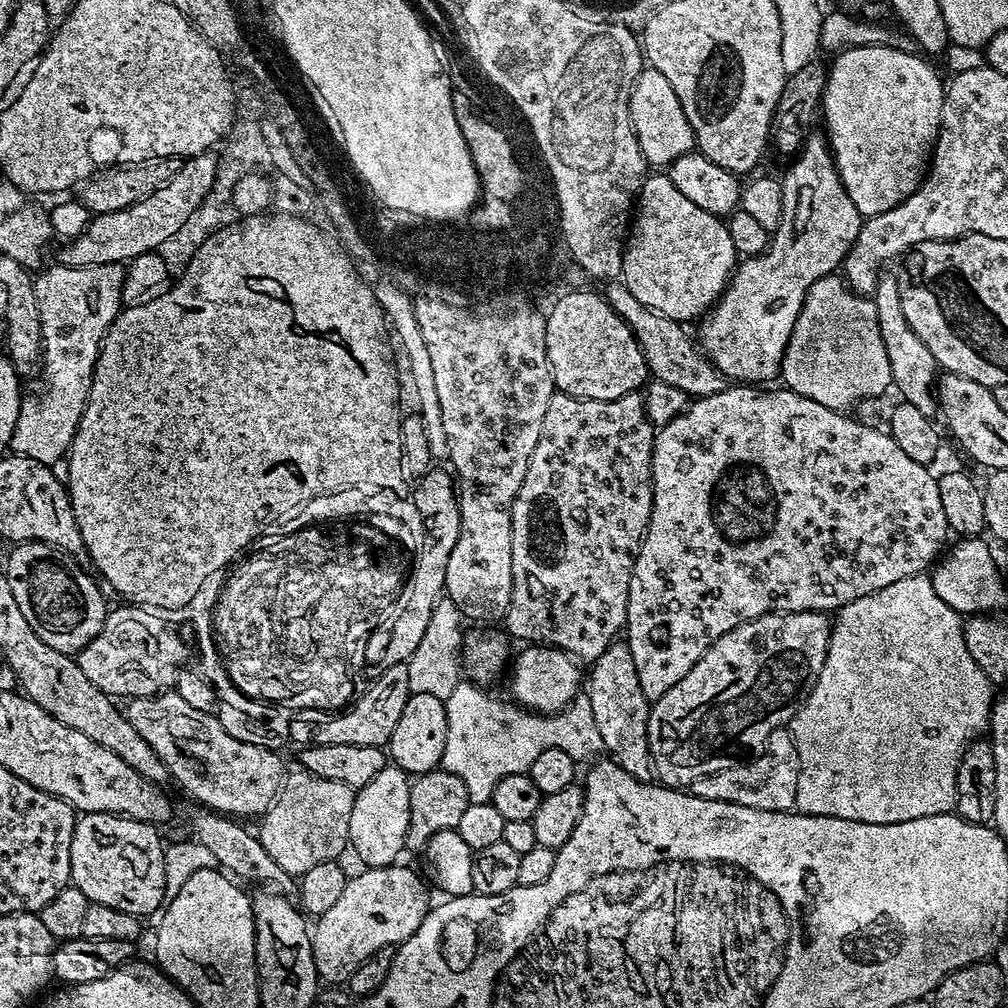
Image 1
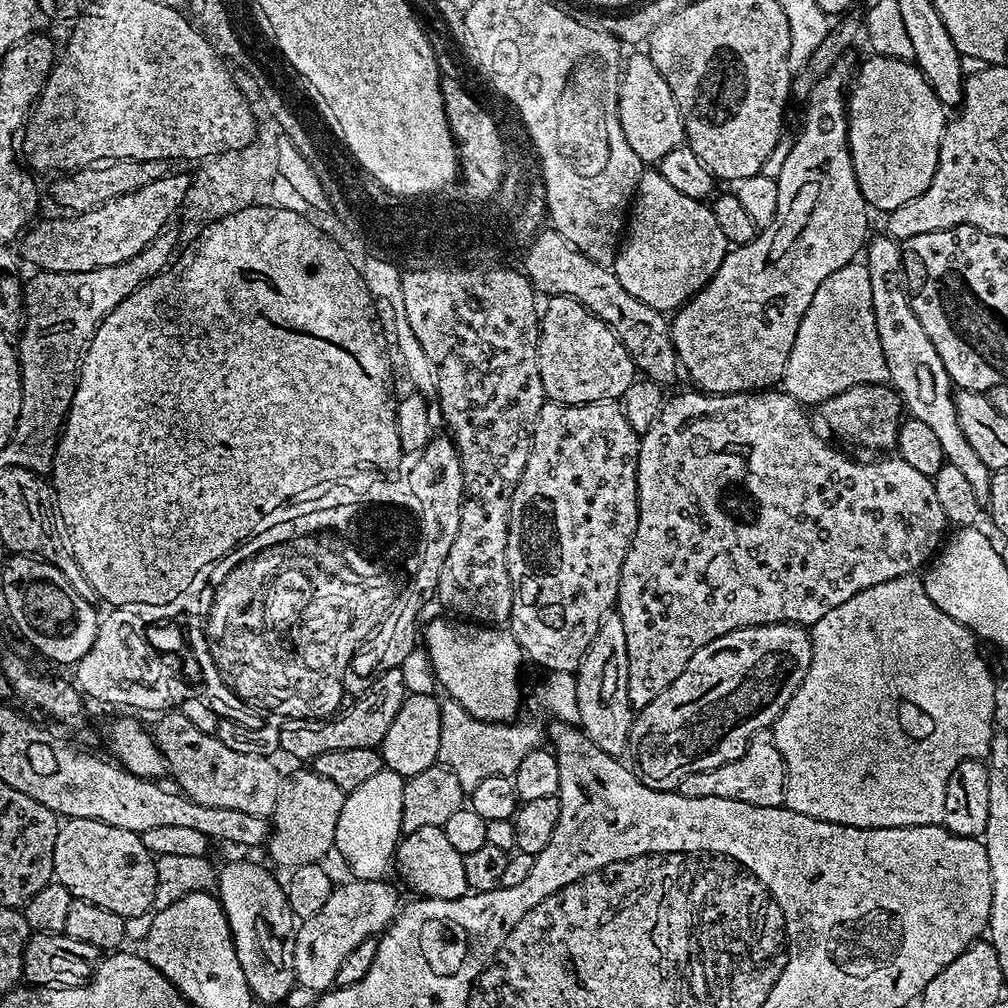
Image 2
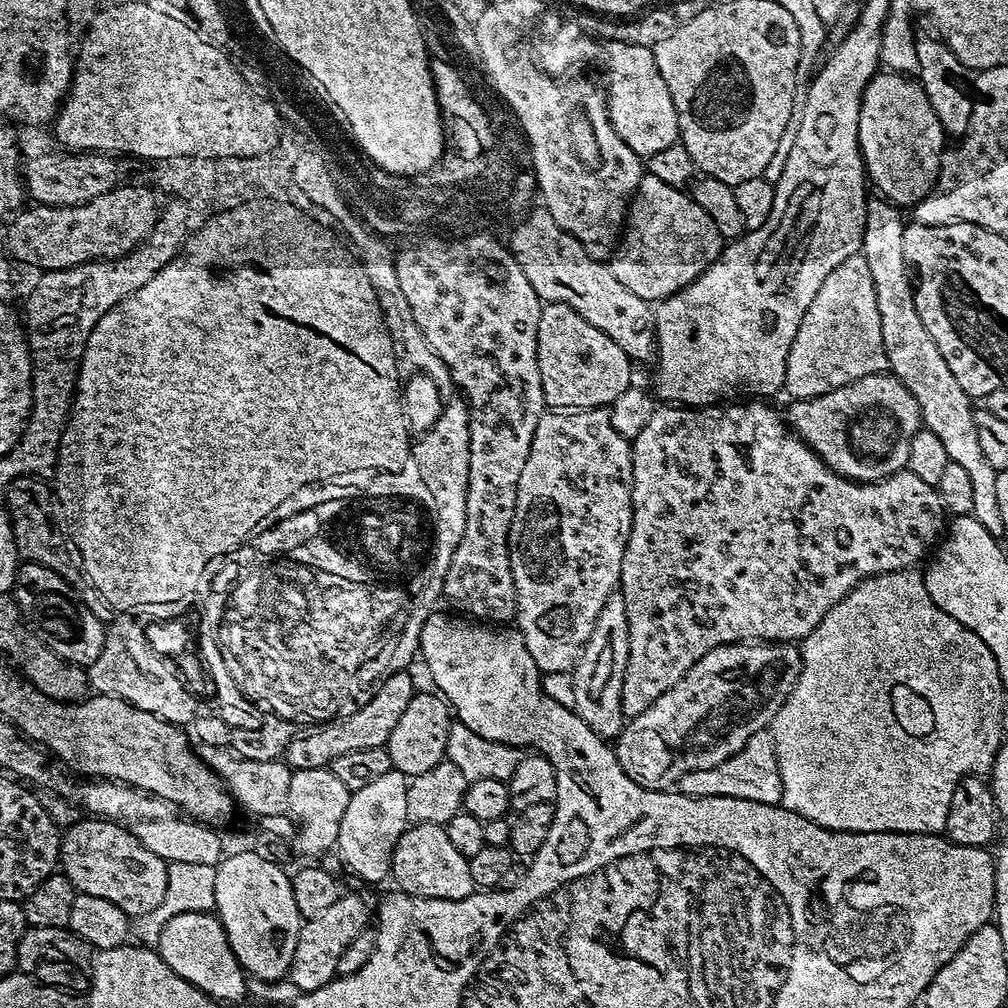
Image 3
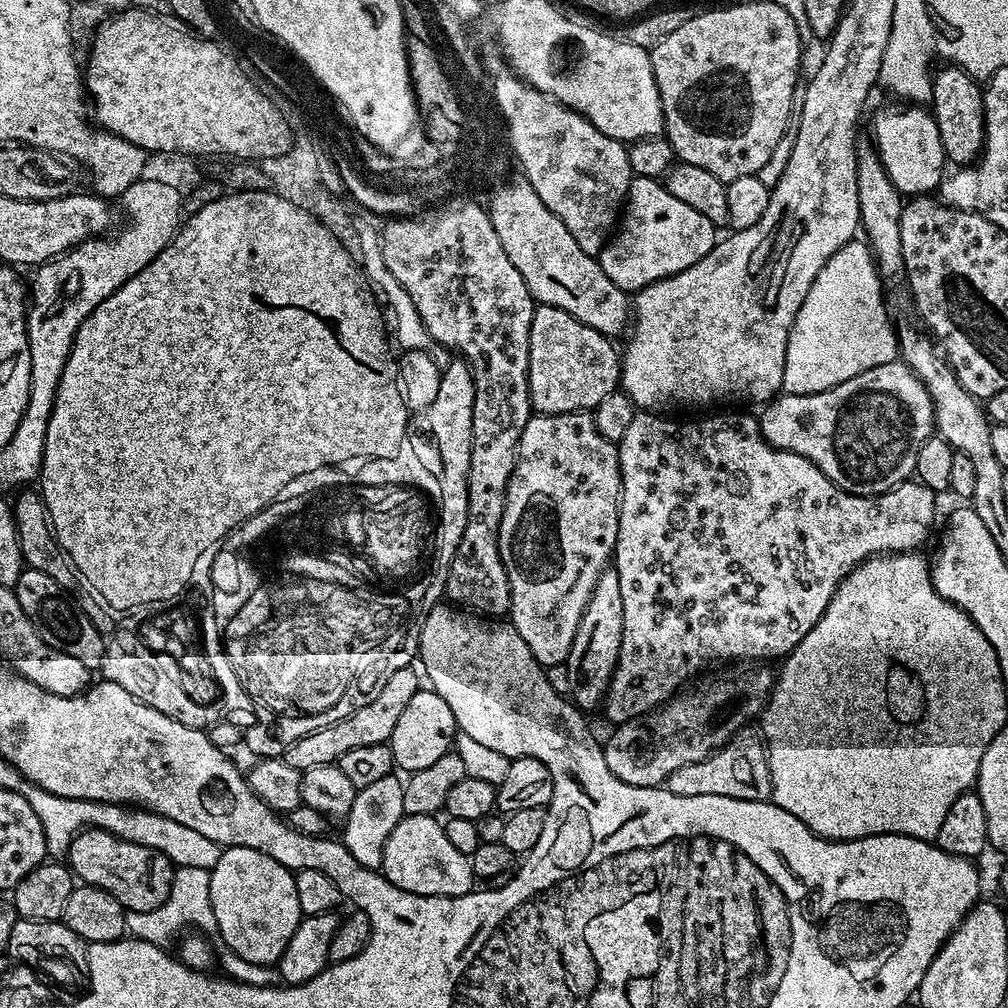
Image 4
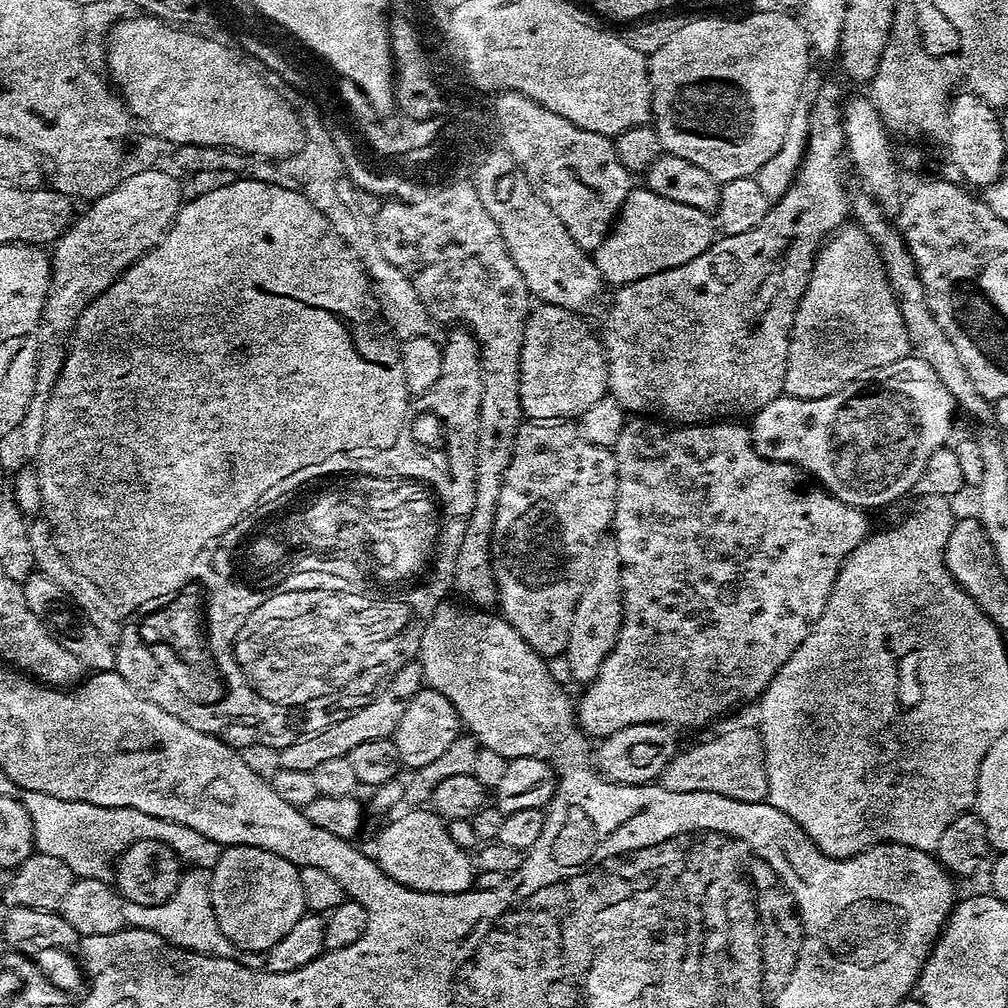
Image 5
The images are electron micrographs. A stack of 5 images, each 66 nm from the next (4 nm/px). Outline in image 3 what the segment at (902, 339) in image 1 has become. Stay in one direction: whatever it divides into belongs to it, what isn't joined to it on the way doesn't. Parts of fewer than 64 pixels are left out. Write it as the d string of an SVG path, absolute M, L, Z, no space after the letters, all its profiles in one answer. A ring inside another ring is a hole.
M883 198L869 199L866 206L866 226L860 252L866 266L870 266L874 302L878 302L879 343L882 345L882 352L888 355L887 367L892 375L897 376L908 387L910 394L914 394L920 407L923 427L938 434L942 446L946 446L949 461L962 466L969 475L973 496L971 515L980 519L993 534L1000 534L1005 529L1002 526L1002 514L998 514L998 470L990 466L986 454L982 454L973 401L964 393L962 386L958 386L958 378L950 374L946 358L938 354L938 345L934 343L934 338L930 338L930 330L926 330L926 326L922 326L922 318L918 318L912 293L912 277L902 254L906 217L900 212L903 211L897 205Z

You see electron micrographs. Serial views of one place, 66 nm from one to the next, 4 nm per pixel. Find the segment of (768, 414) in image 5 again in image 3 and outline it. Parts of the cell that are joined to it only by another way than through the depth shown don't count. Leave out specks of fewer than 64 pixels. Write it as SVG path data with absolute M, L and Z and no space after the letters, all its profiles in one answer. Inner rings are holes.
M888 370L864 372L857 380L850 380L829 387L828 391L821 392L815 398L801 399L801 404L792 408L791 423L796 423L797 429L824 428L820 432L820 440L828 444L827 462L839 476L845 476L848 480L872 484L875 480L884 480L895 472L905 471L910 458L910 442L922 427L920 407L914 394L910 394L908 387Z

